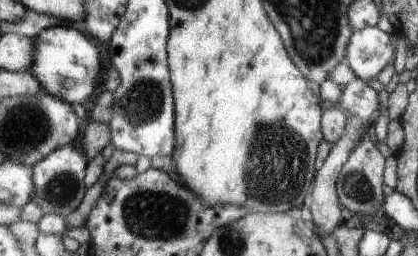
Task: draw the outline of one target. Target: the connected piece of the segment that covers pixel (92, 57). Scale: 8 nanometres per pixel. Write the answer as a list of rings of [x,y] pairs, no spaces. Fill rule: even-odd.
[[[65,23],[40,31],[32,40],[34,41],[34,60],[29,71],[38,78],[43,91],[71,105],[85,103],[93,95],[97,87],[99,71],[101,71],[99,49],[95,41],[79,33],[73,25]]]

